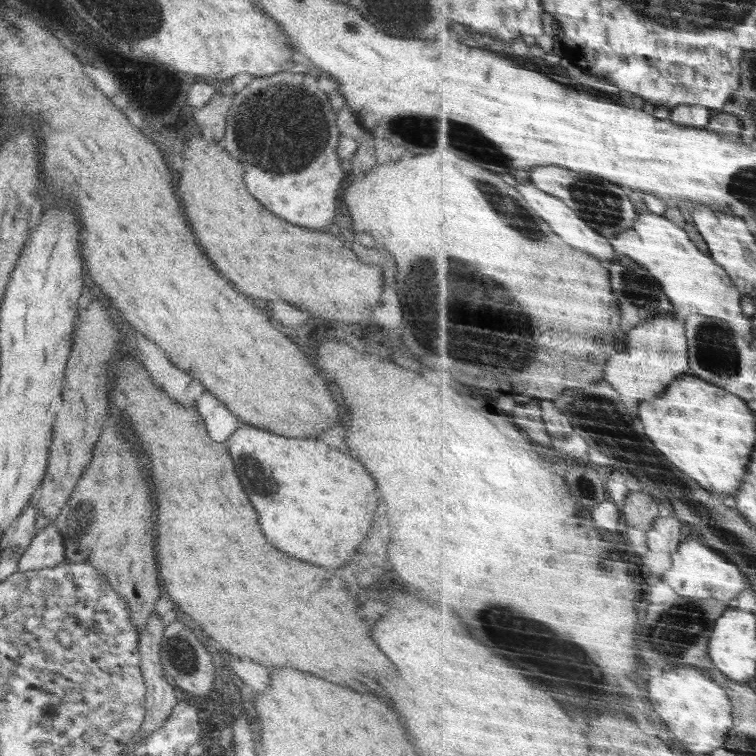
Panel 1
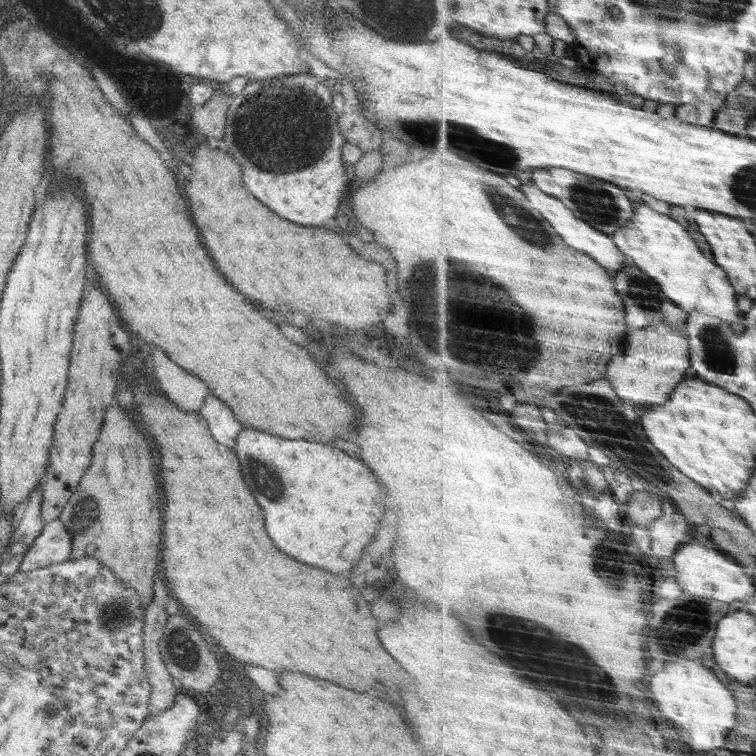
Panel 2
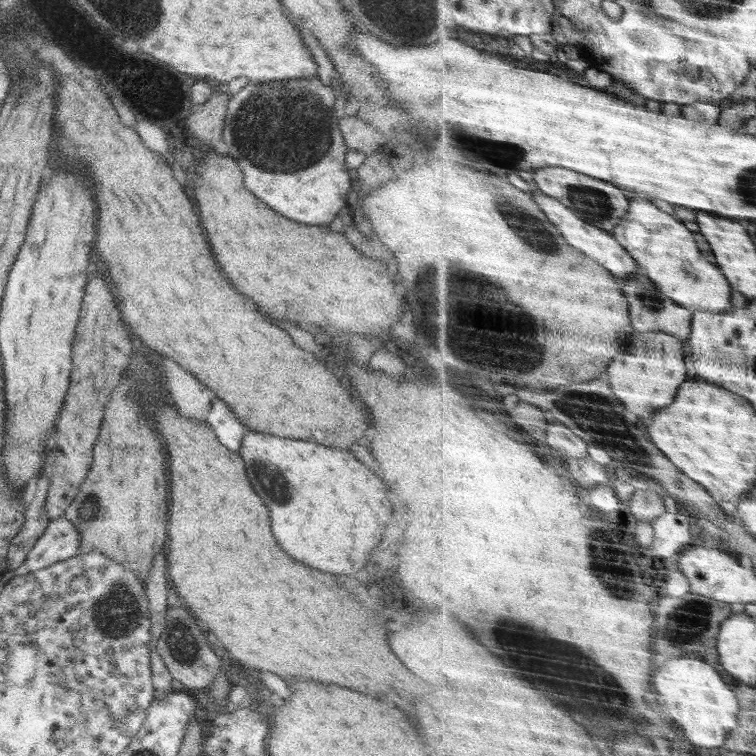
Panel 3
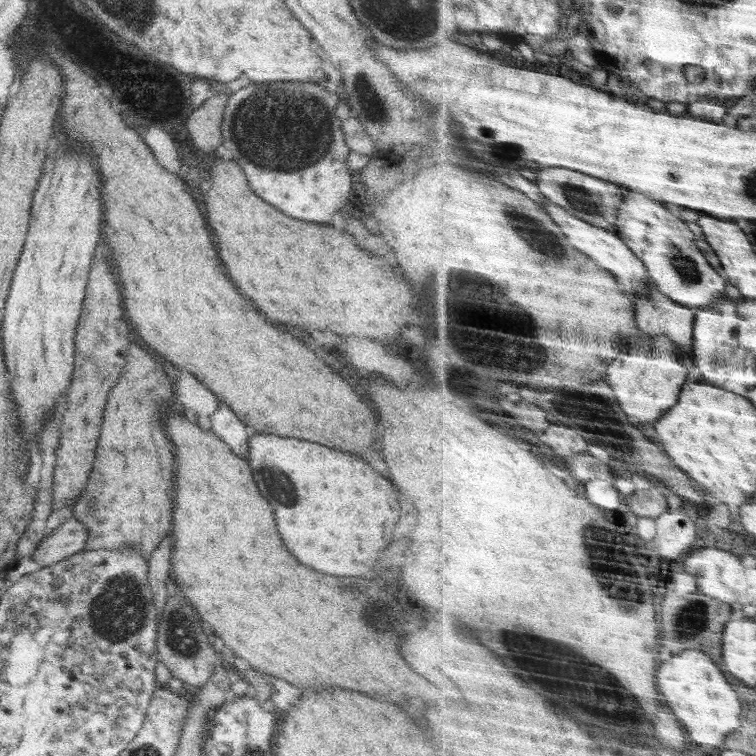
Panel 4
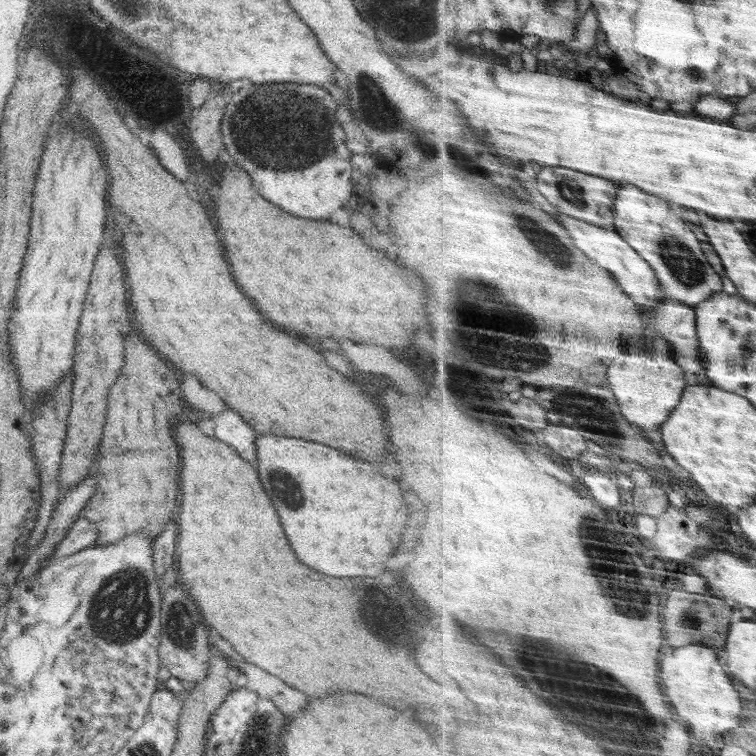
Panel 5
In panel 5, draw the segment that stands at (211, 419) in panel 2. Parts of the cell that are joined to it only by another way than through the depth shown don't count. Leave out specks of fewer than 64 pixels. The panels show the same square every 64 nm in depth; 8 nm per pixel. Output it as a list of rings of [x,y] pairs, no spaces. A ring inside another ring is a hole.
[[[226,408],[222,414],[212,416],[215,427],[214,437],[234,448],[236,453],[253,466],[258,465],[256,438],[260,434],[252,430],[236,412]]]

